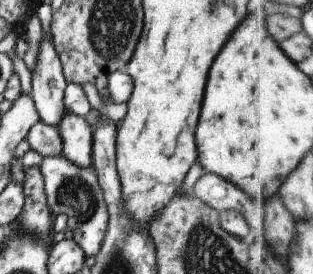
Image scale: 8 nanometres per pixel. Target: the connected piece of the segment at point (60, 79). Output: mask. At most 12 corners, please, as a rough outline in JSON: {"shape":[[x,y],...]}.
{"shape":[[43,30],[31,73],[39,118],[57,128],[68,82]]}

